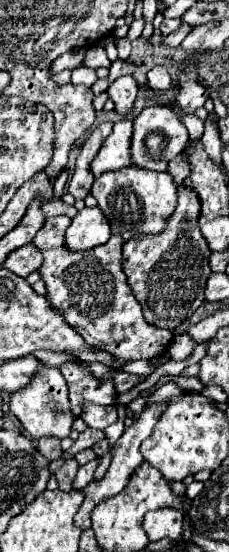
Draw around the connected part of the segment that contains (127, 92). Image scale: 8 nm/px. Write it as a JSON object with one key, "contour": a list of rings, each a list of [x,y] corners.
{"contour":[[[120,76],[110,84],[108,94],[110,94],[110,100],[114,100],[114,104],[116,104],[116,110],[126,114],[134,106],[134,100],[138,94],[138,84],[132,76]]]}

